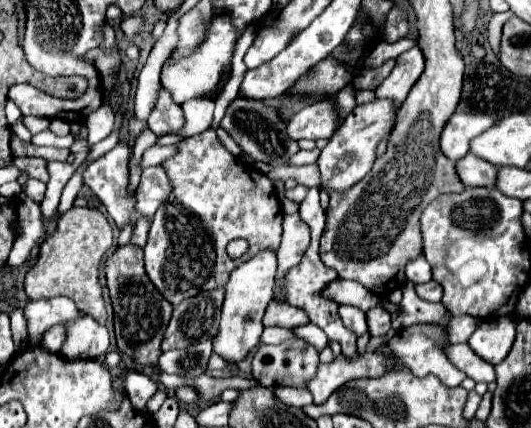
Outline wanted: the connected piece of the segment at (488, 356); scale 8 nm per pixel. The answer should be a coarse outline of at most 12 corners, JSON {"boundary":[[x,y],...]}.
{"boundary":[[483,320],[467,344],[495,366],[509,354],[515,320]]}

